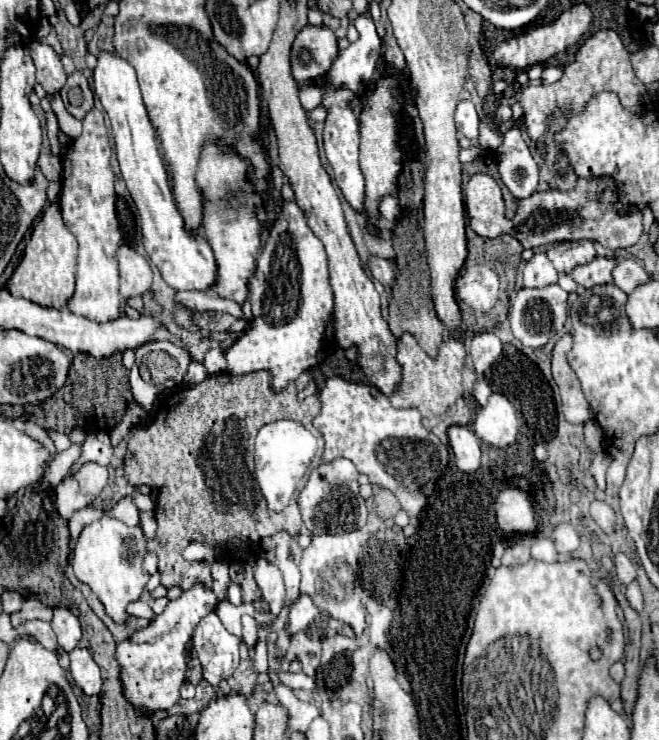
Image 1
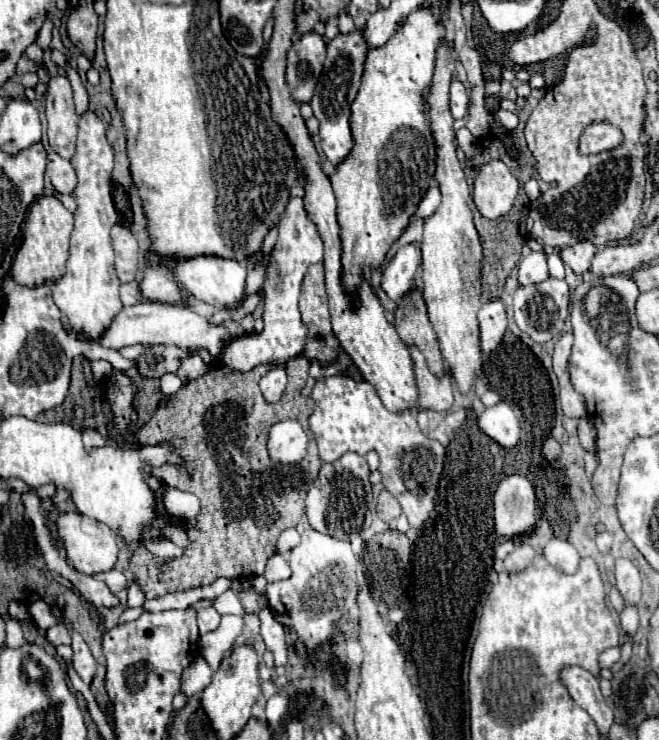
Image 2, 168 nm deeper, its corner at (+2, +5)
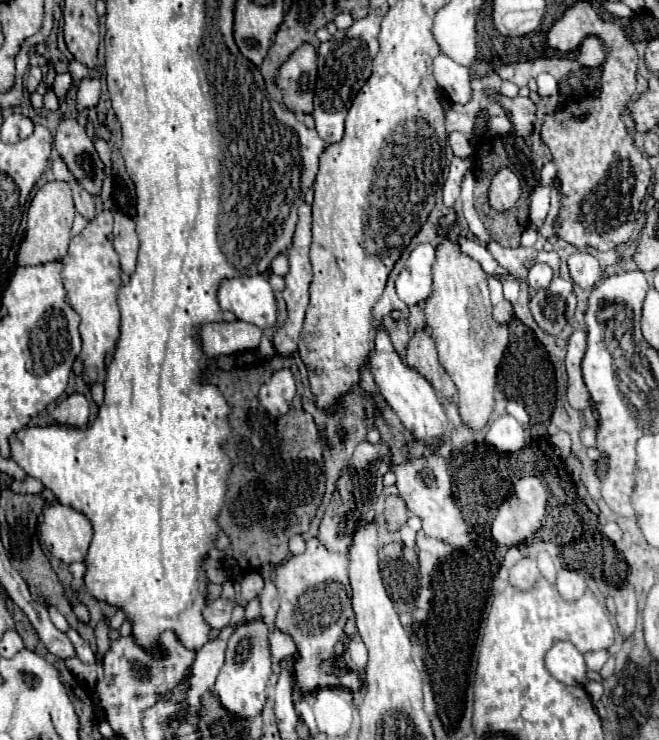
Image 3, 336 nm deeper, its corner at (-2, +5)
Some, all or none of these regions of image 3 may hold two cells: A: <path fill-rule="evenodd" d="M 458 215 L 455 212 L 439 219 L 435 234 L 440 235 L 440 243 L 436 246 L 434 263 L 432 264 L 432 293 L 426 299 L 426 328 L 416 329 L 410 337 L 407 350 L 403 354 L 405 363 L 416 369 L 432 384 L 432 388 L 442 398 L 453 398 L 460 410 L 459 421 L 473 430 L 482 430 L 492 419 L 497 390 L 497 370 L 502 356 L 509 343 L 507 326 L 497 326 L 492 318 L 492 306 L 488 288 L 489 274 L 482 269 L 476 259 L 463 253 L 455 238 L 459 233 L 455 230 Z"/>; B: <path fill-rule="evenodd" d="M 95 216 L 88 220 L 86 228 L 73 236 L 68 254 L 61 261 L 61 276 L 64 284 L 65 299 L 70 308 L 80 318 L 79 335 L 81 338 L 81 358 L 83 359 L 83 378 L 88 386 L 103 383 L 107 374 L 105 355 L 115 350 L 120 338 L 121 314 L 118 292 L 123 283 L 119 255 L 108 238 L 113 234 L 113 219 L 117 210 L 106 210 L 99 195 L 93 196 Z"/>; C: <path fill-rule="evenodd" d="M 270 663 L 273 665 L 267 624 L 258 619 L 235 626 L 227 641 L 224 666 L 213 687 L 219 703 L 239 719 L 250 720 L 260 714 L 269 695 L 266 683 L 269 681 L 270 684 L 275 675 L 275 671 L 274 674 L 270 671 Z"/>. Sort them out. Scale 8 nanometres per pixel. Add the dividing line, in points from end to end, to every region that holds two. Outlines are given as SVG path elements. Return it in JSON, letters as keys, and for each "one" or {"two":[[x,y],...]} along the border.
{"A":{"two":[[426,327],[435,343],[439,362],[455,384],[456,398]]},"B":"one","C":"one"}

